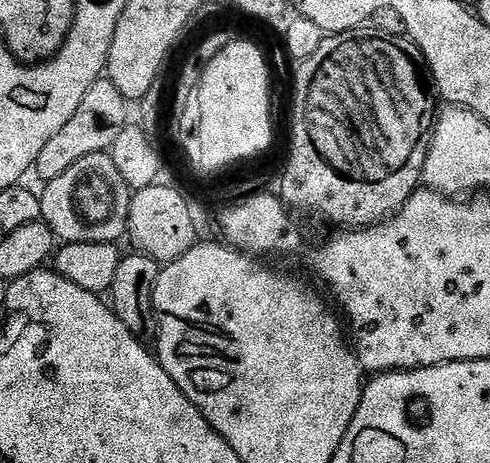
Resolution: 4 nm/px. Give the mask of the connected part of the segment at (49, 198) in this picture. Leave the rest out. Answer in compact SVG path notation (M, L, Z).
M109 152L89 154L84 160L76 160L68 172L45 183L41 191L42 216L55 239L68 242L113 242L127 233L130 225L130 186L116 169L116 160Z

